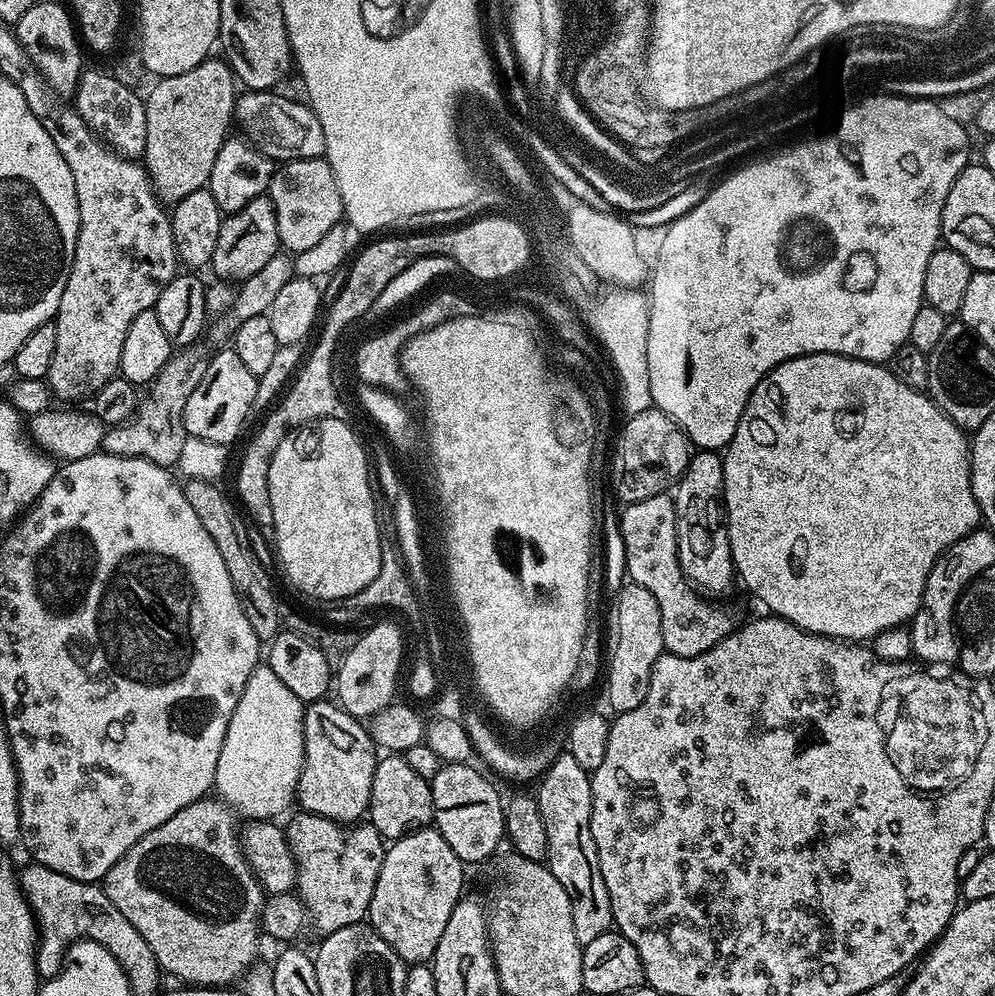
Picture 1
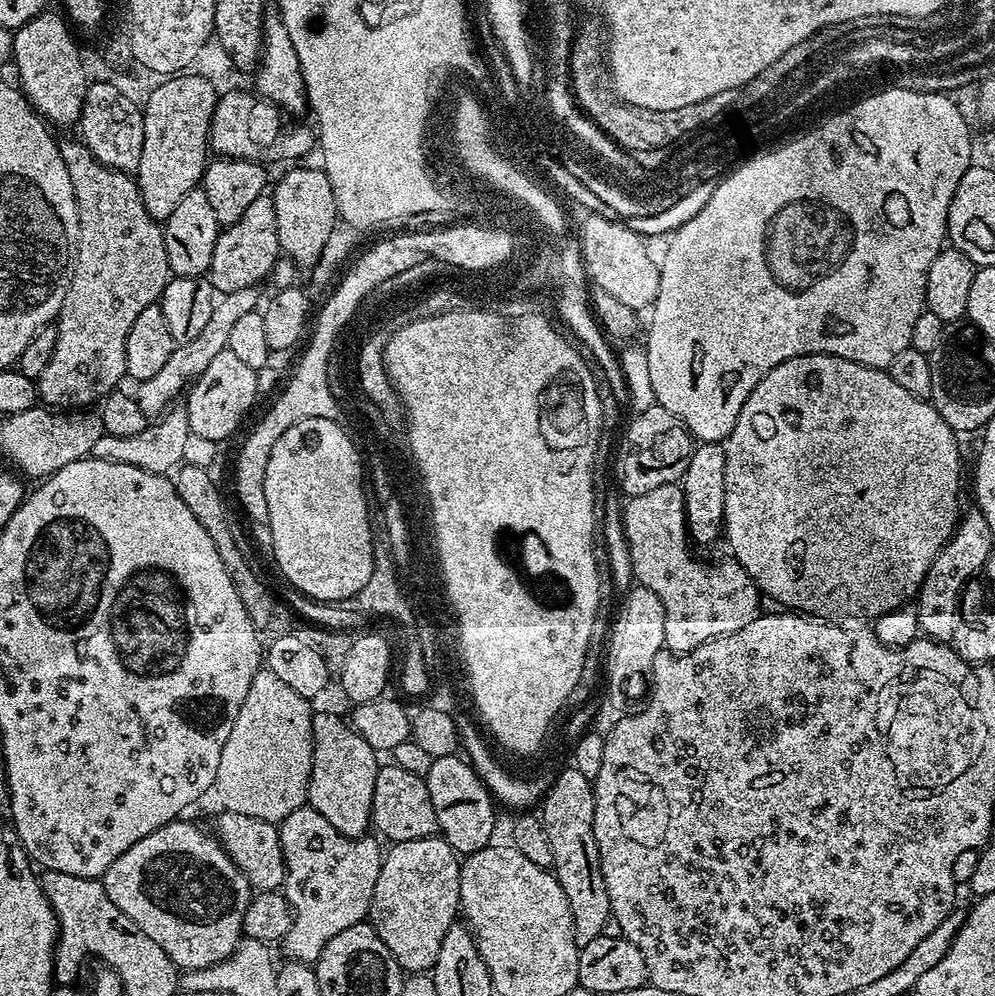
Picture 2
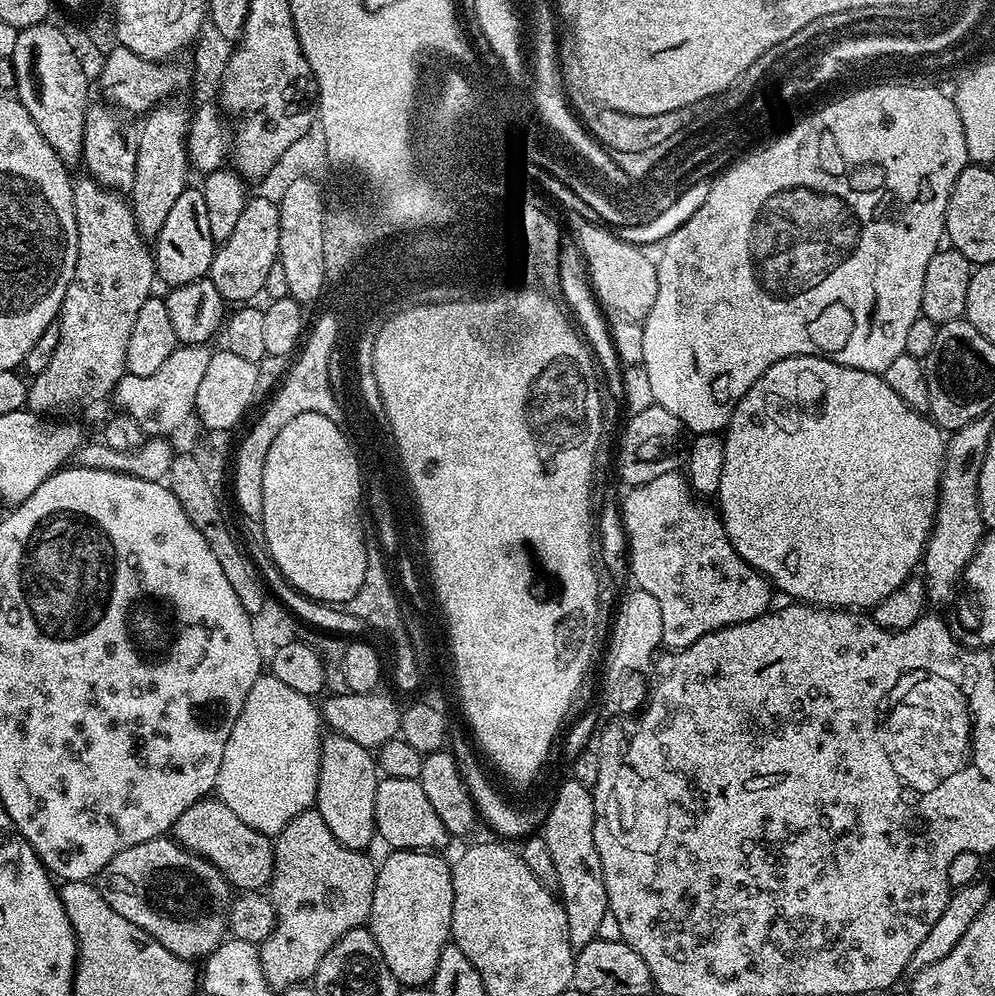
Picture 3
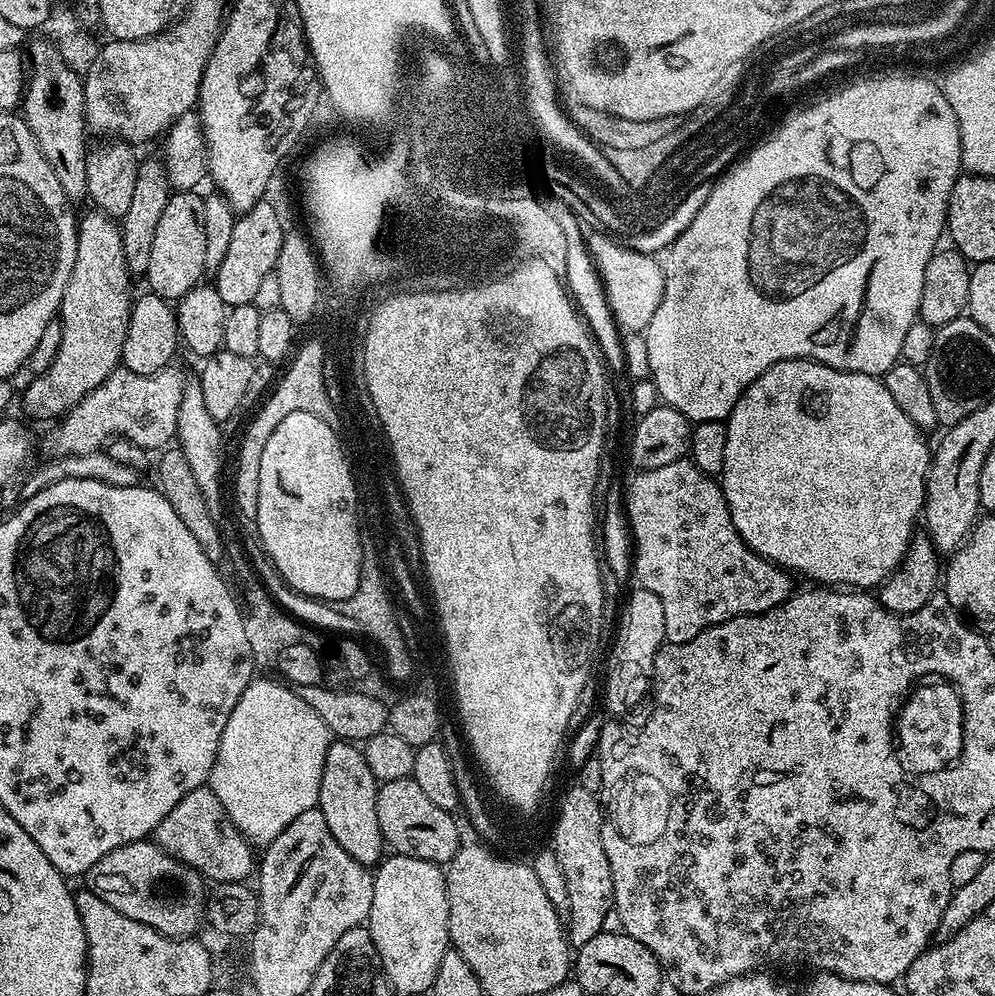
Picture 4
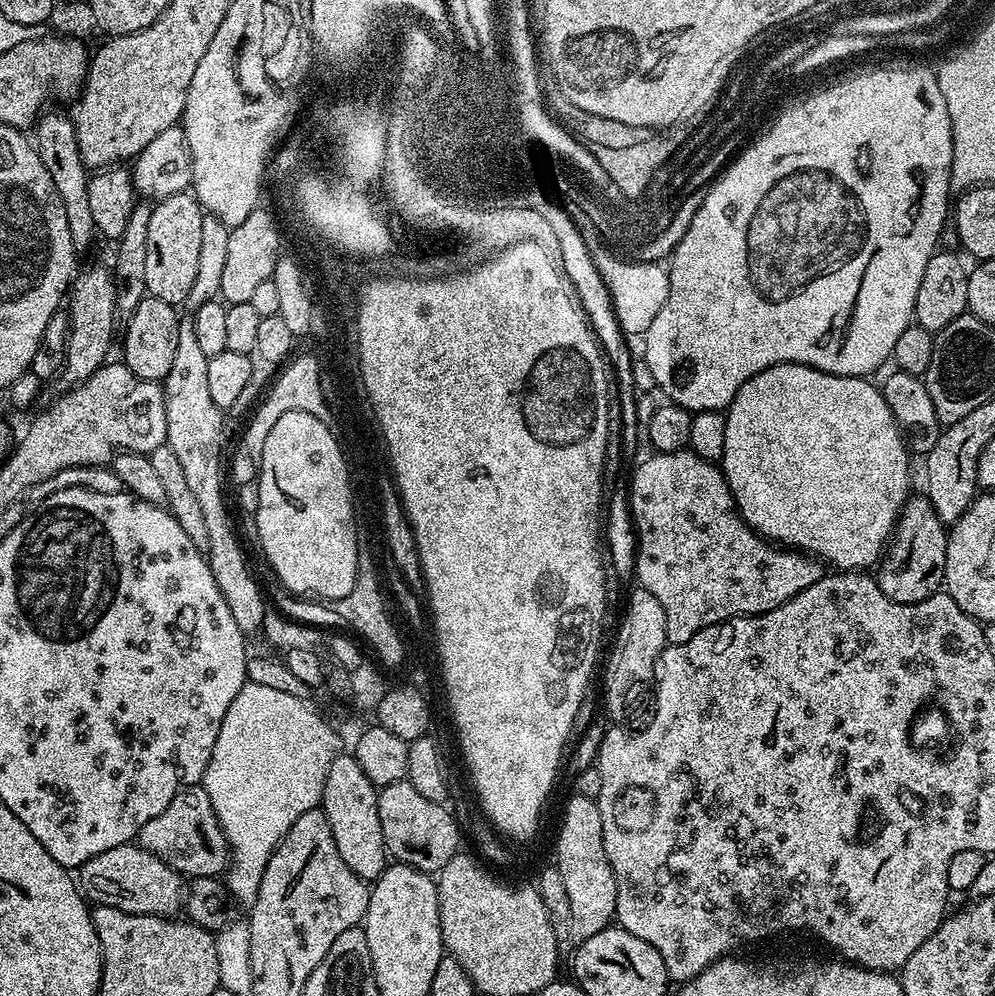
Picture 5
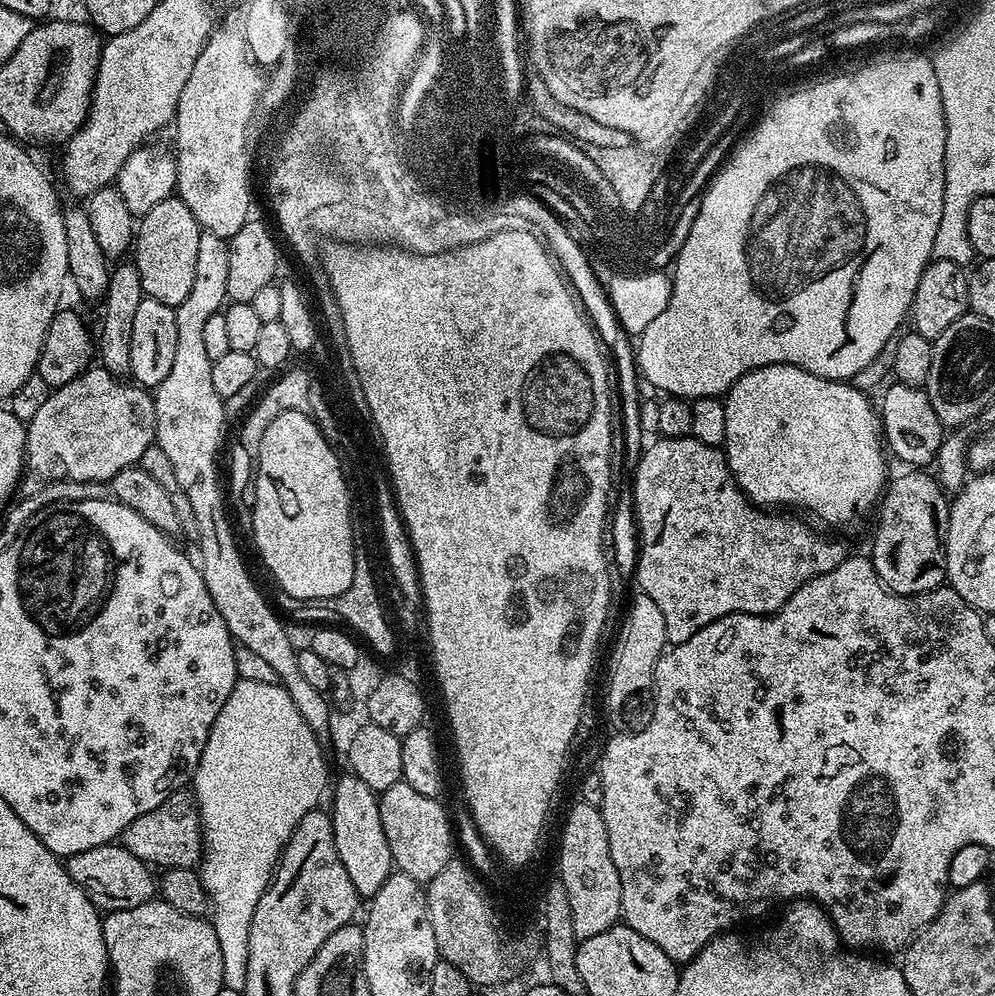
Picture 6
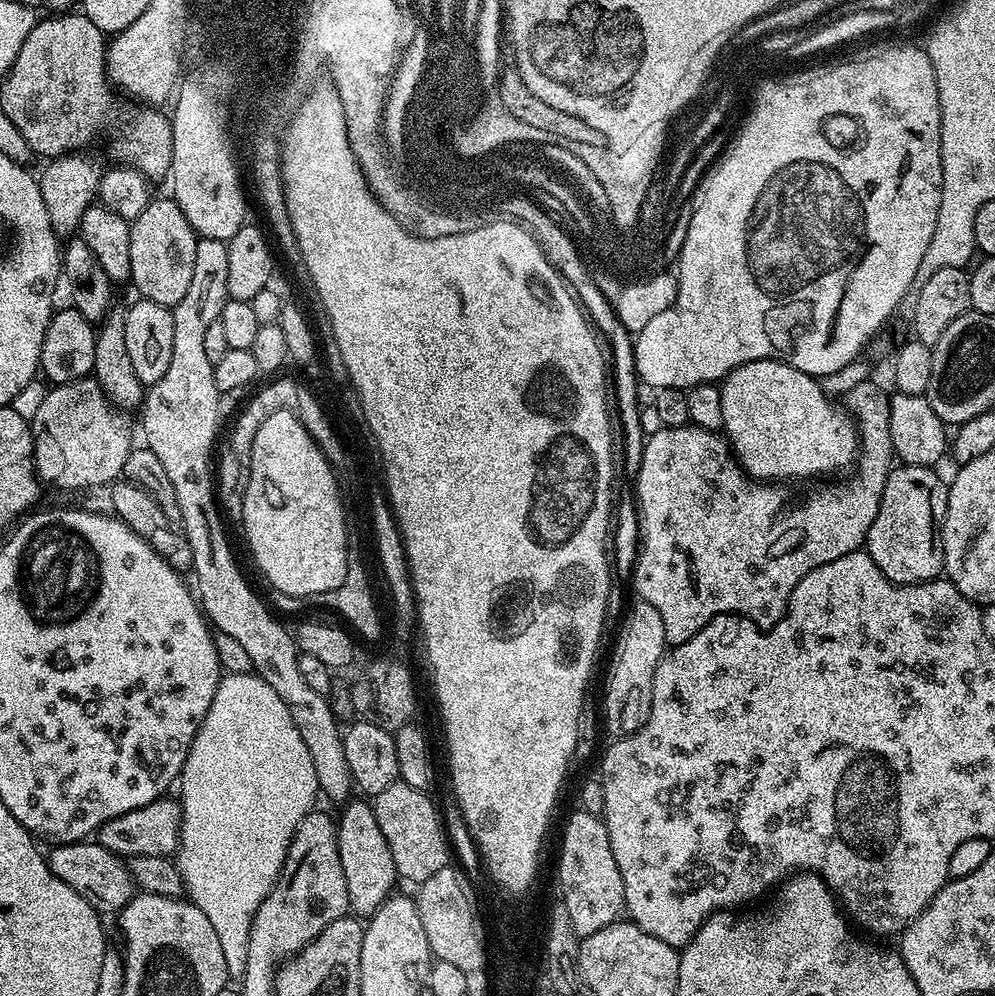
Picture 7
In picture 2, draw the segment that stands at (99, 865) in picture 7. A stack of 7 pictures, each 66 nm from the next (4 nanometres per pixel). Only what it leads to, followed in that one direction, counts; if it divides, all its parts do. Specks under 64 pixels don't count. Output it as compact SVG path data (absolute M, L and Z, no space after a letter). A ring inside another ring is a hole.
M188 818L171 820L166 826L146 834L142 842L134 842L126 854L104 871L102 883L110 902L114 902L130 922L138 922L146 938L154 938L180 970L212 967L231 955L242 939L246 906L250 906L254 895L248 879L234 866L215 835L211 831L203 832Z

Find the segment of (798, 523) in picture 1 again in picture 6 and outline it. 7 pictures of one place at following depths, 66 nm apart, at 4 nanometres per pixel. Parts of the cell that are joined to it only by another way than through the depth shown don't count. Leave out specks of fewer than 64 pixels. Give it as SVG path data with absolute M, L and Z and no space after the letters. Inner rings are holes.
M767 364L761 368L751 368L746 375L738 378L738 382L734 382L732 388L728 389L723 397L726 410L726 438L722 451L728 460L728 469L732 472L732 477L736 479L737 486L753 504L767 506L772 510L805 508L806 511L813 512L824 524L848 524L851 520L858 519L863 512L870 511L872 507L873 511L881 503L890 479L890 471L888 472L888 464L884 461L886 441L880 426L880 413L874 407L873 401L871 404L854 385L855 383L843 380L827 380L818 374L810 374L810 370L802 370L793 364Z

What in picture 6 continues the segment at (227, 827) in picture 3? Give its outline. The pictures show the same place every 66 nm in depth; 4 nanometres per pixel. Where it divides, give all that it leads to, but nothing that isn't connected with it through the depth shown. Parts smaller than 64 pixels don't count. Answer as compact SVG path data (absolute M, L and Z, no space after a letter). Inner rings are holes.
M177 790L169 794L162 806L154 806L150 814L134 818L134 822L130 822L130 826L126 826L126 830L118 837L118 843L130 850L134 858L157 869L192 868L198 860L199 822L200 813L193 793L188 790Z

